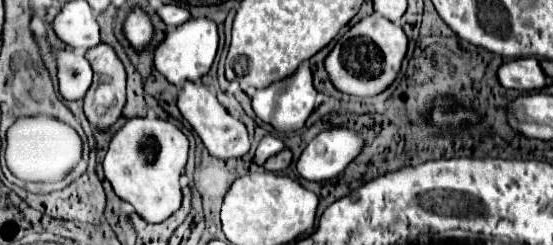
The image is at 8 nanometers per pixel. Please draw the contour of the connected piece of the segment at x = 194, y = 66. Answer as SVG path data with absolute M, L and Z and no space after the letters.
M189 18L185 24L167 32L167 36L155 46L153 64L175 86L185 80L199 80L203 74L209 72L213 58L217 54L217 44L219 44L219 30L213 20Z

